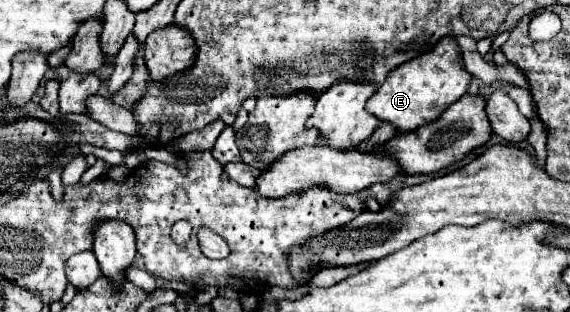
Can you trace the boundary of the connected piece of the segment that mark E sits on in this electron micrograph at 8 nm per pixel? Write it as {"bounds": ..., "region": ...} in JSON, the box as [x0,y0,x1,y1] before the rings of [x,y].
{"bounds":[367,37,471,133],"region":[[[443,37],[435,49],[399,65],[391,71],[385,83],[367,101],[367,111],[379,121],[387,121],[397,127],[399,133],[415,131],[421,125],[433,123],[439,115],[457,99],[461,99],[471,83],[471,75],[461,65],[461,49],[455,37]]]}

